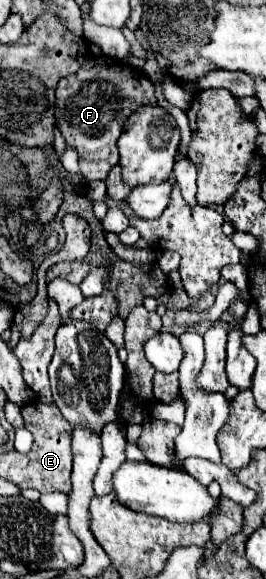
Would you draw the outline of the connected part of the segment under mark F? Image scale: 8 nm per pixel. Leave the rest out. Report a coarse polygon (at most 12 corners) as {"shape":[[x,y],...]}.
{"shape":[[110,56],[58,82],[56,126],[86,180],[118,164],[116,140],[148,76]]}

